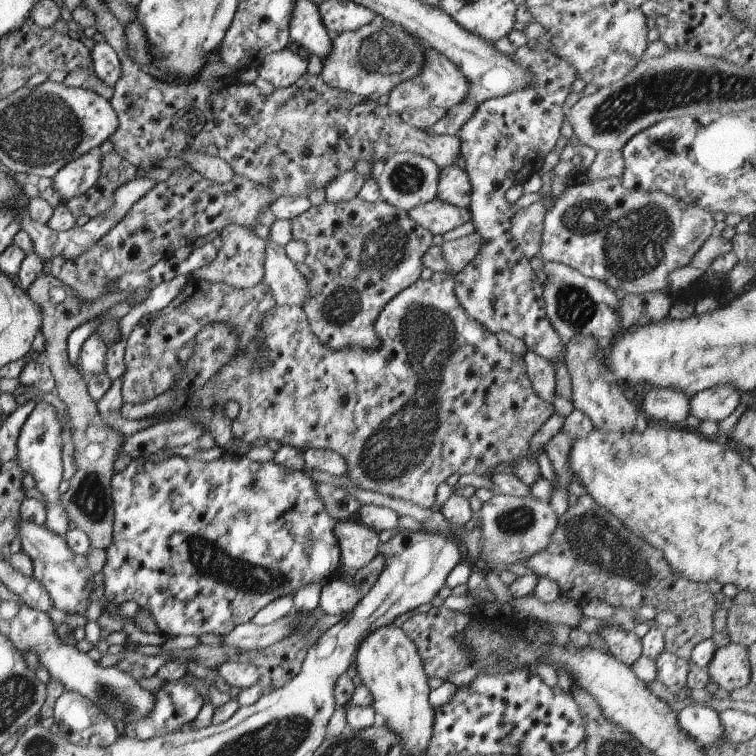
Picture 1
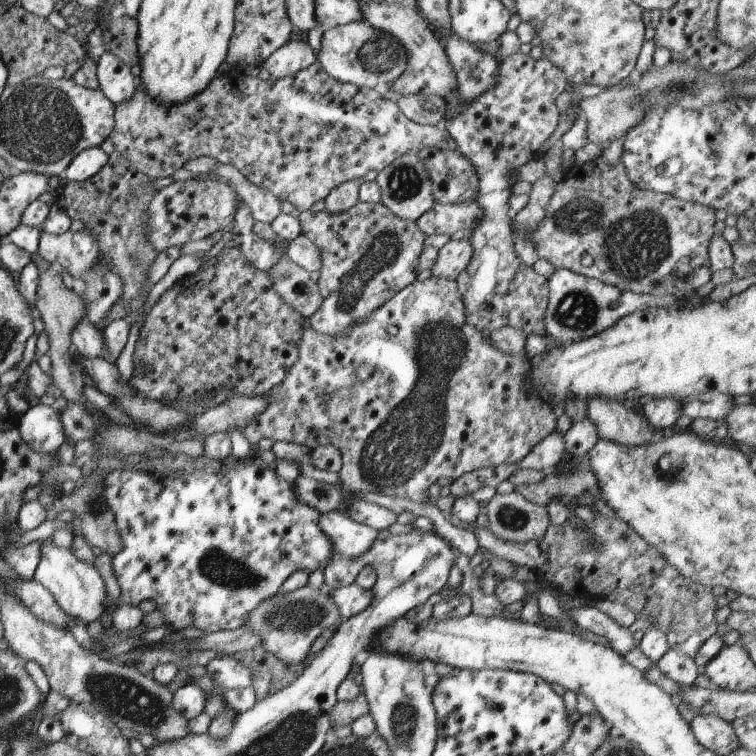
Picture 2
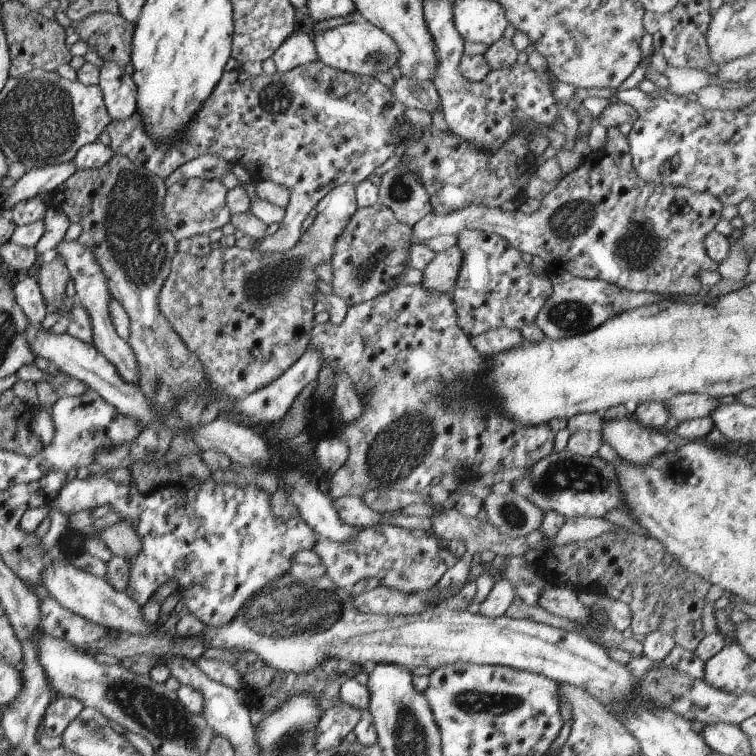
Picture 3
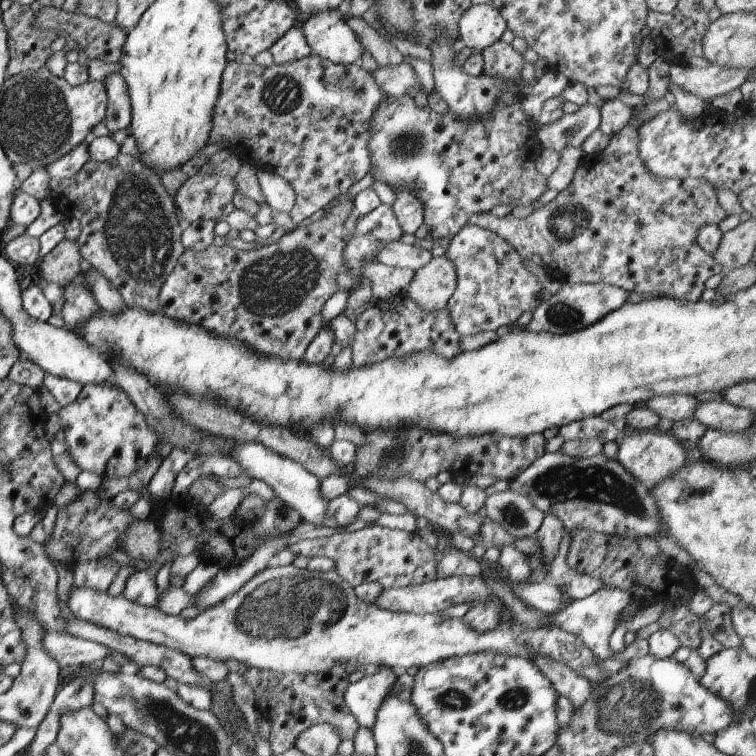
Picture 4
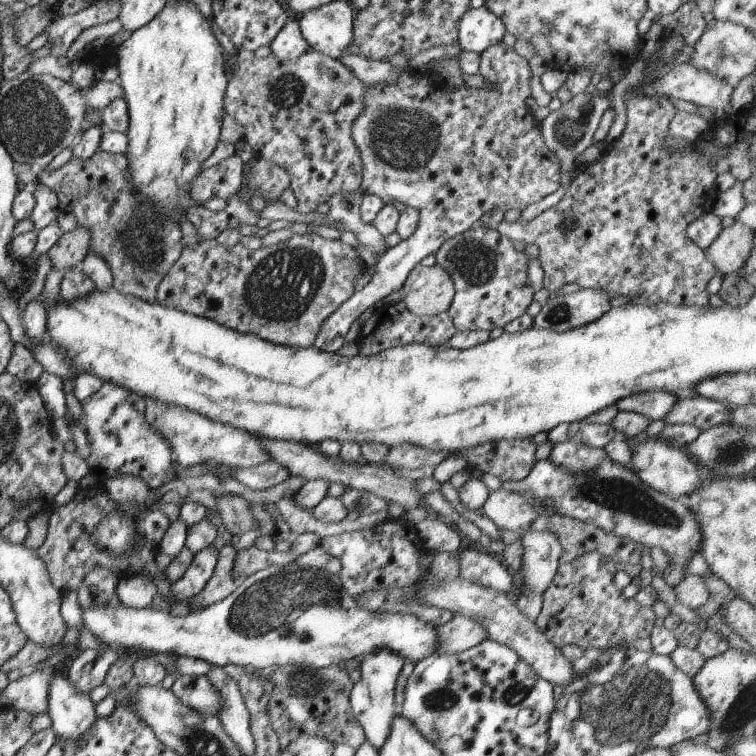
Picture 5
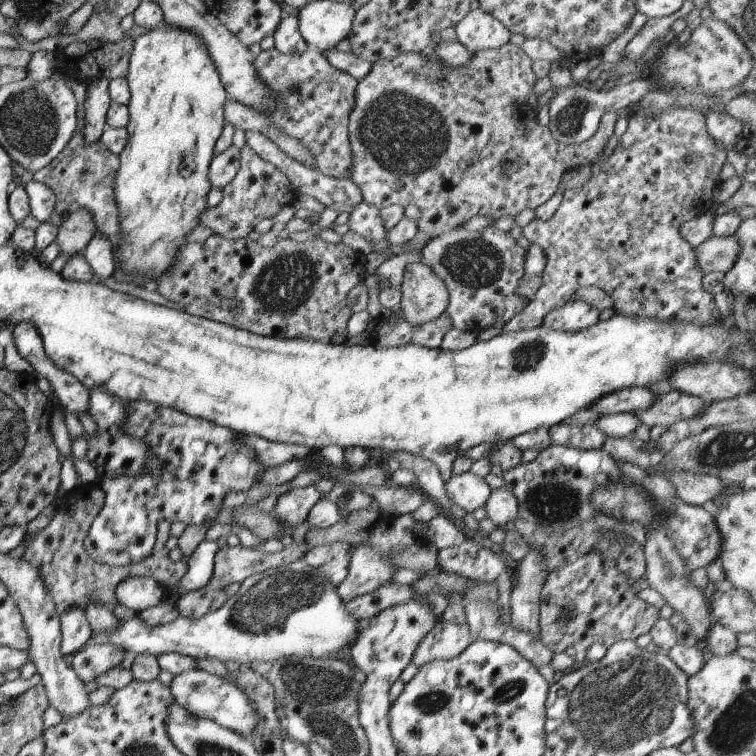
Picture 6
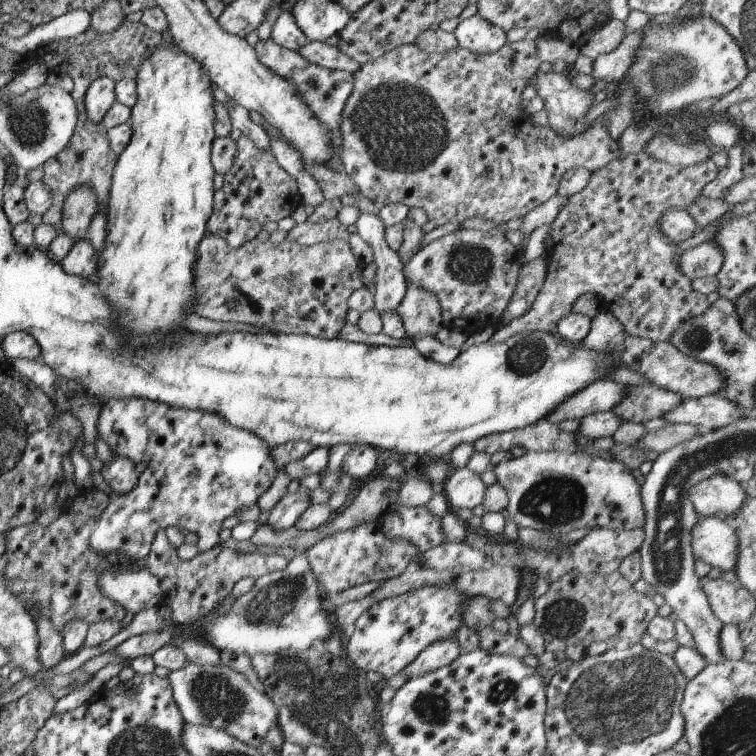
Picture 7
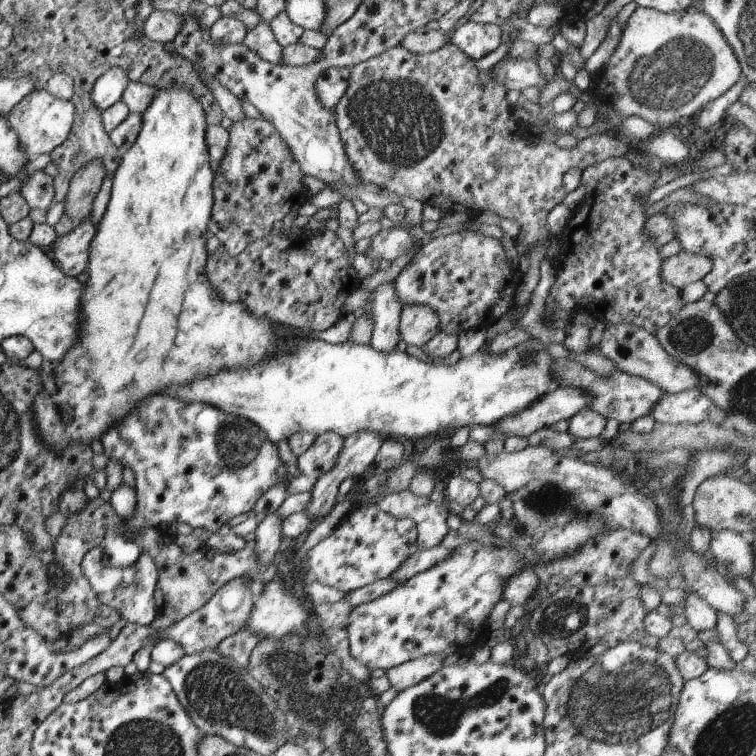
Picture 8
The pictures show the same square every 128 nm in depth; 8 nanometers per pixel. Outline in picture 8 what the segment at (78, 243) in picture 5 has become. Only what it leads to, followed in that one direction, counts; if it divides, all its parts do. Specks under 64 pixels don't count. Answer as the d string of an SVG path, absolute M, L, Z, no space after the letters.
M99 159L81 165L70 178L64 195L64 212L78 224L92 209L92 200L106 175L105 167Z

